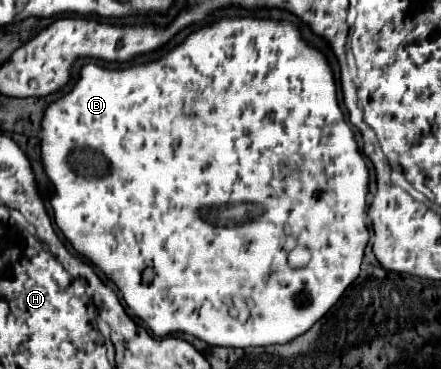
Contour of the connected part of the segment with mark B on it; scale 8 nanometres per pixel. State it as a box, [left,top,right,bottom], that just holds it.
[40,18,368,348]

